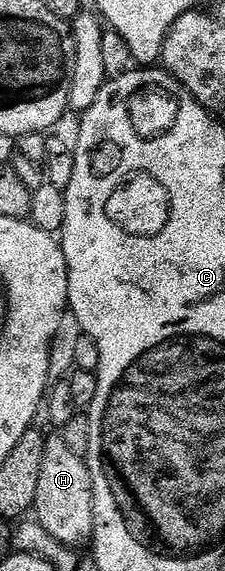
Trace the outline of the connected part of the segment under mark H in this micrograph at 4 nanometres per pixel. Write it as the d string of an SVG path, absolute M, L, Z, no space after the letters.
M54 434L44 446L44 462L40 466L40 486L36 486L36 498L32 509L37 523L52 534L52 538L67 547L82 550L94 539L94 487L92 474L85 459L74 456L61 435Z

